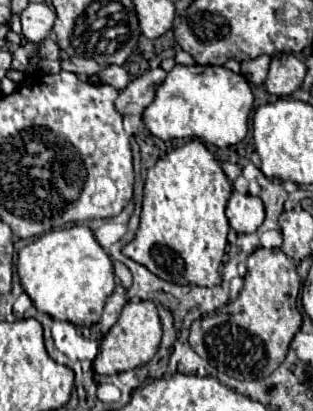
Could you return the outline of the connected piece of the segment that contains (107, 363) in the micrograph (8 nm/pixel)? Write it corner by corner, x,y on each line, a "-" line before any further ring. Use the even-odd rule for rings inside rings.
150,300
126,302
118,322
108,330
108,334
104,334
100,342
98,356
94,360
94,370
98,374
114,376
114,372
124,372
124,370
142,366
158,352
160,338
162,338
162,326
160,326
156,304

